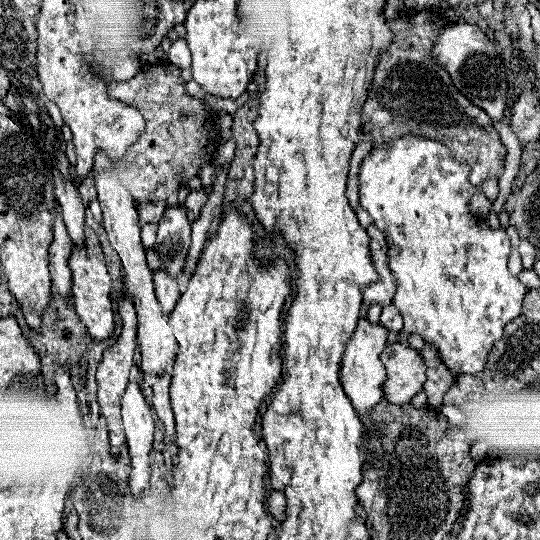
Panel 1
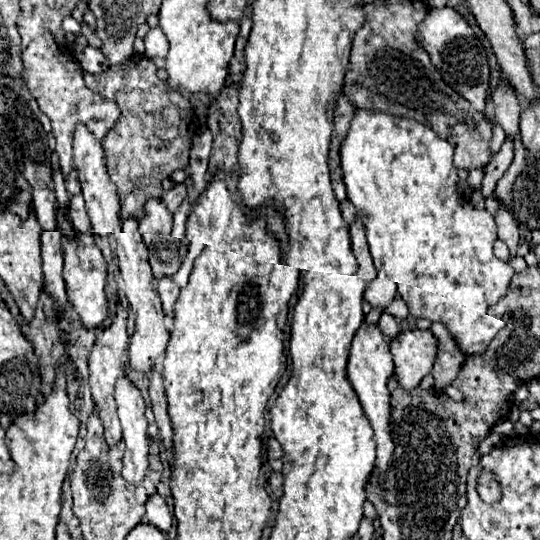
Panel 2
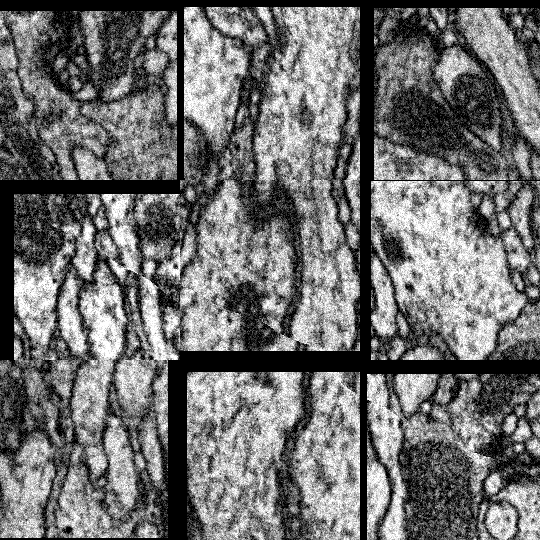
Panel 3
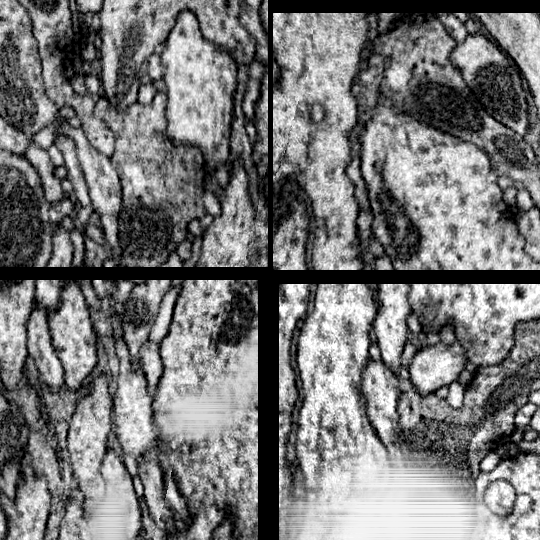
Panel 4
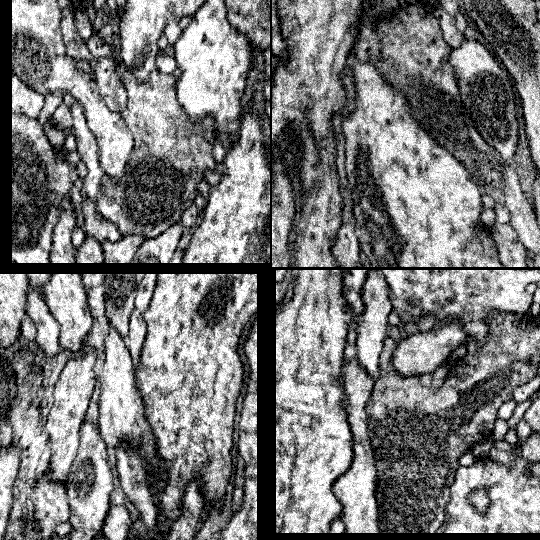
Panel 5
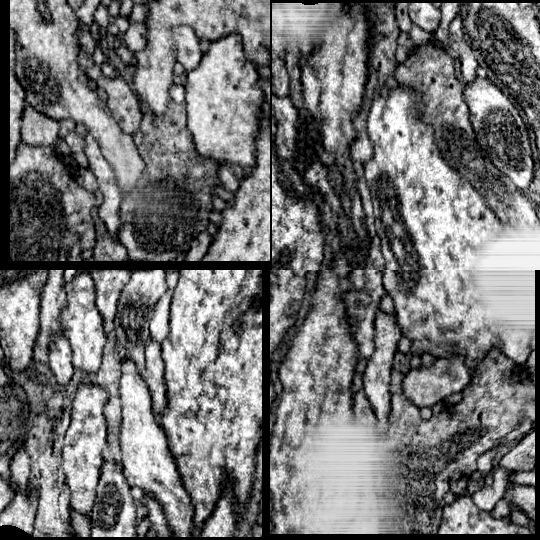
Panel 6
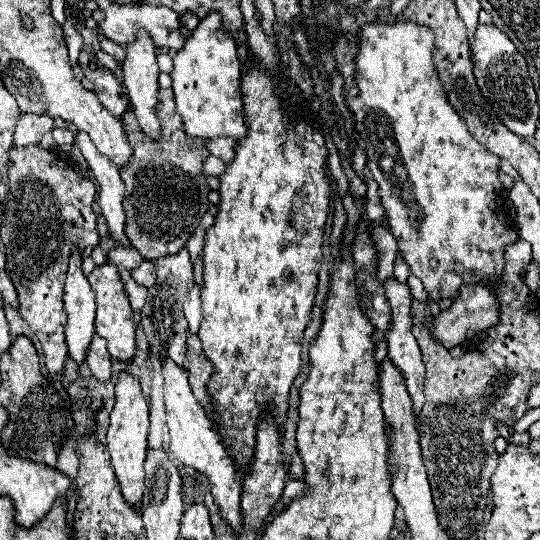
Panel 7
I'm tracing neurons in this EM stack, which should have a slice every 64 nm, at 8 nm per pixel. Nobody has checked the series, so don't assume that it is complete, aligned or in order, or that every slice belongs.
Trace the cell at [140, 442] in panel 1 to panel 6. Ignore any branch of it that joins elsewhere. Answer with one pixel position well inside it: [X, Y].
[113, 526]

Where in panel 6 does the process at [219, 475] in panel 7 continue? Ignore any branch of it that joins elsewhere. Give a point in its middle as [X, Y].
[148, 465]

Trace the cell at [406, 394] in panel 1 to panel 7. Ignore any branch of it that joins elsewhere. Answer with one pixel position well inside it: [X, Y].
[476, 309]

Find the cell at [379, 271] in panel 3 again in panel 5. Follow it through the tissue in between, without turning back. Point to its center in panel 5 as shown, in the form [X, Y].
[373, 323]

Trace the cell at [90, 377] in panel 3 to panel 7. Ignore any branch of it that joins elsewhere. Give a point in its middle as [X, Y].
[127, 439]

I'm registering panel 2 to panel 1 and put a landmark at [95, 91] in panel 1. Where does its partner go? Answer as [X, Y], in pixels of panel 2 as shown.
[74, 82]

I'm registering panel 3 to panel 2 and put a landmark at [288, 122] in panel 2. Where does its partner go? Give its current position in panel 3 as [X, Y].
[298, 152]

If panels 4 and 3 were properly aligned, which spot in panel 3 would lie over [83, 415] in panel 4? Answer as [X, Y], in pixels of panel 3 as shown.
[85, 386]

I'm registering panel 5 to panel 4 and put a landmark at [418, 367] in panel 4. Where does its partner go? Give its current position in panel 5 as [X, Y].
[397, 358]

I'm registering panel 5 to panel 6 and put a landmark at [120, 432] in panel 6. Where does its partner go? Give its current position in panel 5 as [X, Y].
[102, 406]

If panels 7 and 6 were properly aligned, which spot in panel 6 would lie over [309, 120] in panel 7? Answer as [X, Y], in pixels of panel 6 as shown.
[316, 176]

